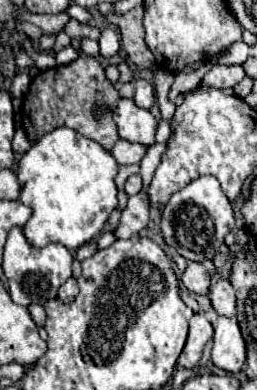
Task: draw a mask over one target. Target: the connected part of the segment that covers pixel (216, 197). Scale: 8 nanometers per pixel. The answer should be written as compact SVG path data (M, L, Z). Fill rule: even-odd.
M200 177L188 183L182 191L174 193L166 207L162 209L162 235L166 245L176 249L184 259L202 263L204 259L214 259L216 251L222 247L224 237L234 229L234 211L226 199L216 177Z

